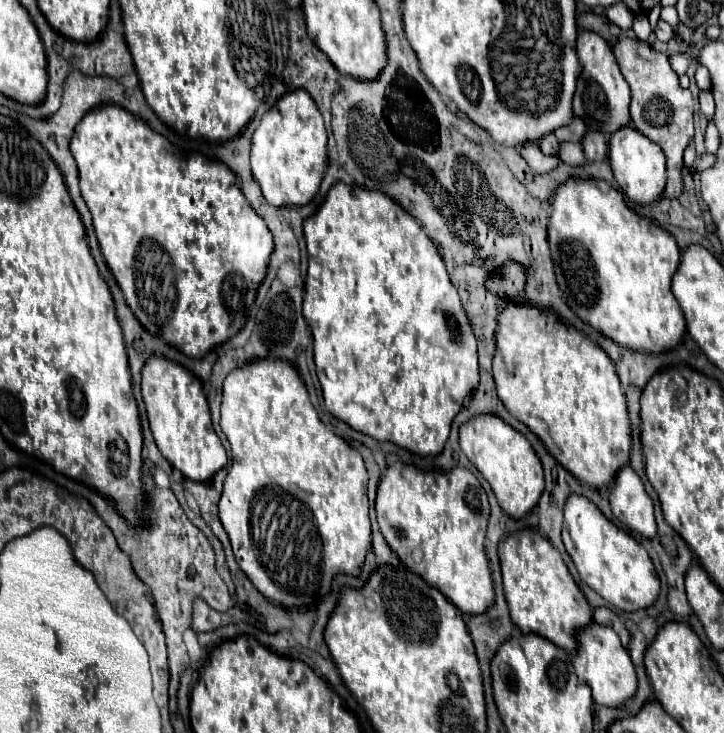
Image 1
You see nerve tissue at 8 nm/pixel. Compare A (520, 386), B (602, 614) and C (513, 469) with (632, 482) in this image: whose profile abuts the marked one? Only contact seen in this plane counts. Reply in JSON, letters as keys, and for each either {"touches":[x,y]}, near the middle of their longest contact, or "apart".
{"A":{"touches":[616,477]},"B":"apart","C":"apart"}

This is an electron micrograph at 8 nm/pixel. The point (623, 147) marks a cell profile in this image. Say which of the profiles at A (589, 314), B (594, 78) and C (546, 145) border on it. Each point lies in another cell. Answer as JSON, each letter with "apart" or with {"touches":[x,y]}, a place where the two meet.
{"A":{"touches":[623,195]},"B":{"touches":[620,129]},"C":"apart"}

